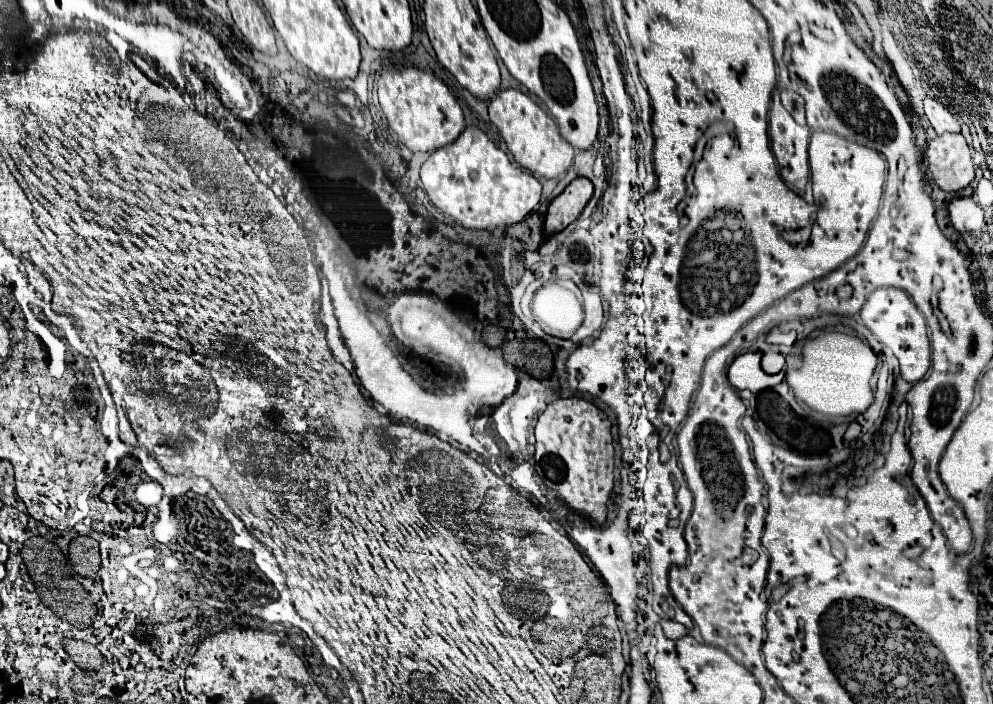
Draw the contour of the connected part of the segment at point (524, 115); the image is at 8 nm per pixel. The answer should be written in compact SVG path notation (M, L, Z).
M515 88L497 92L489 102L489 118L499 128L499 134L503 136L515 162L531 174L543 178L561 178L573 164L575 148L561 138L557 124L527 94Z

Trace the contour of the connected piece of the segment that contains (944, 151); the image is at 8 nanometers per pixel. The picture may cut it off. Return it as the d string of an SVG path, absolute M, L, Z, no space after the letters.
M961 132L941 134L927 146L929 170L939 188L957 192L975 178L969 144Z

